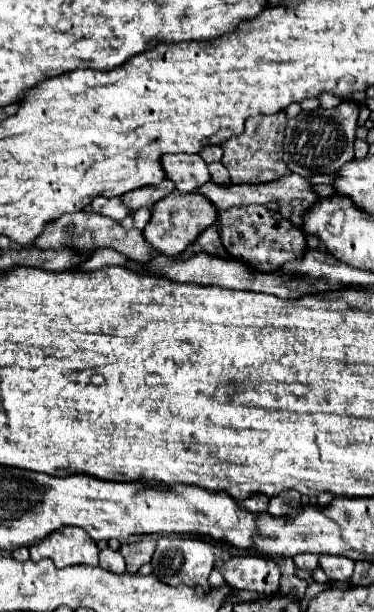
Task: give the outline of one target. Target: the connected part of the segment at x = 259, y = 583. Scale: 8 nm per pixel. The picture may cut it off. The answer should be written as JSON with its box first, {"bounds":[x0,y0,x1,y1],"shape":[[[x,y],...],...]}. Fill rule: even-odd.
{"bounds":[215,555,279,595],"shape":[[[243,555],[231,557],[229,561],[217,561],[215,567],[221,571],[225,581],[233,589],[257,591],[265,595],[273,595],[279,589],[279,565],[263,555]]]}

